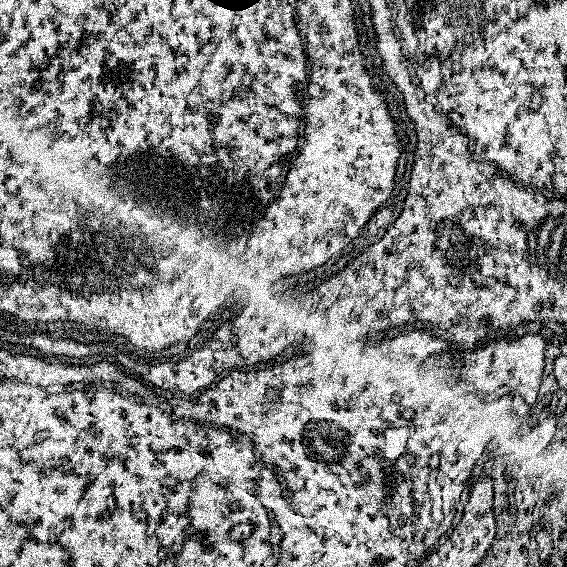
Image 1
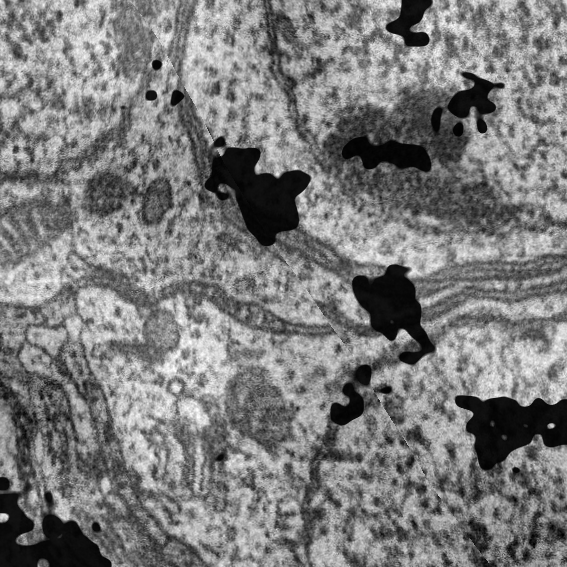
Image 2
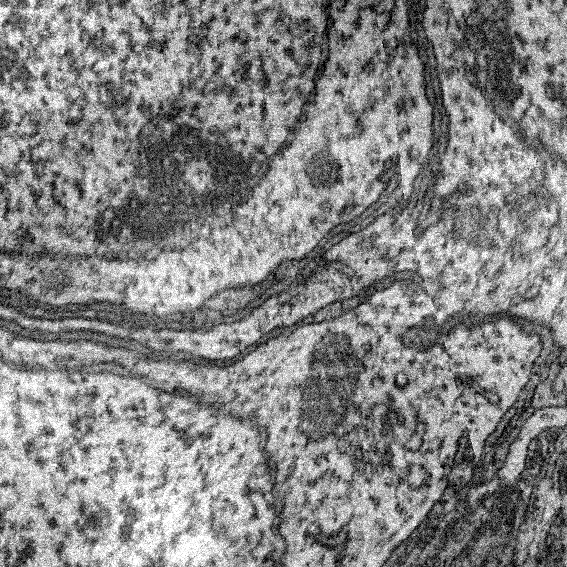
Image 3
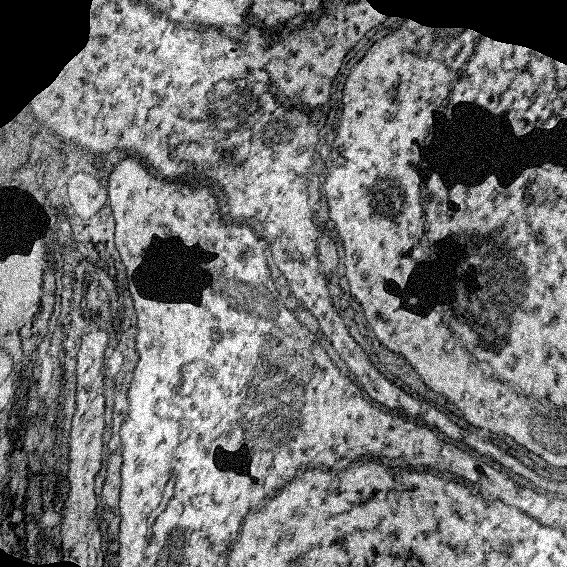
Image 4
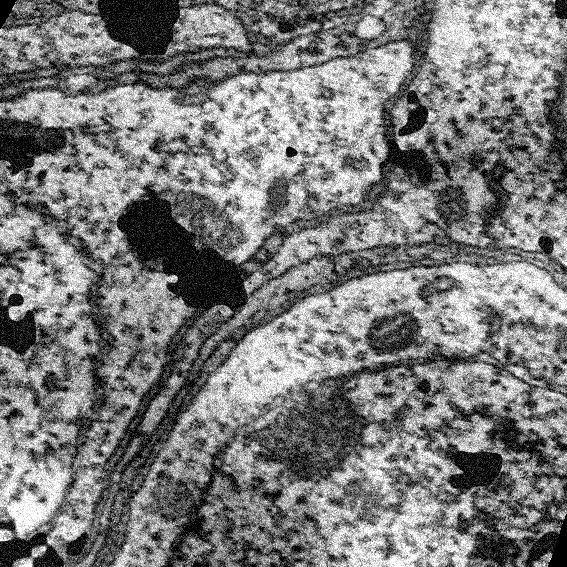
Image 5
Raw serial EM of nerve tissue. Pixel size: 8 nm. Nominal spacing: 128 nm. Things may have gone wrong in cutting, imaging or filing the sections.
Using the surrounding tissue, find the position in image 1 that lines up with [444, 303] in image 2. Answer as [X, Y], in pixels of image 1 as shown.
[124, 377]

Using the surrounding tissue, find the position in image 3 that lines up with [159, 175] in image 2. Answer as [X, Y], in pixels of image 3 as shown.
[465, 206]

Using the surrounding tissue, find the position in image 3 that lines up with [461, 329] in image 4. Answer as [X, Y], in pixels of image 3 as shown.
[190, 231]

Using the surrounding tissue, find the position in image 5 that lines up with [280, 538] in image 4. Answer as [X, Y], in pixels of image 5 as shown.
[45, 247]

